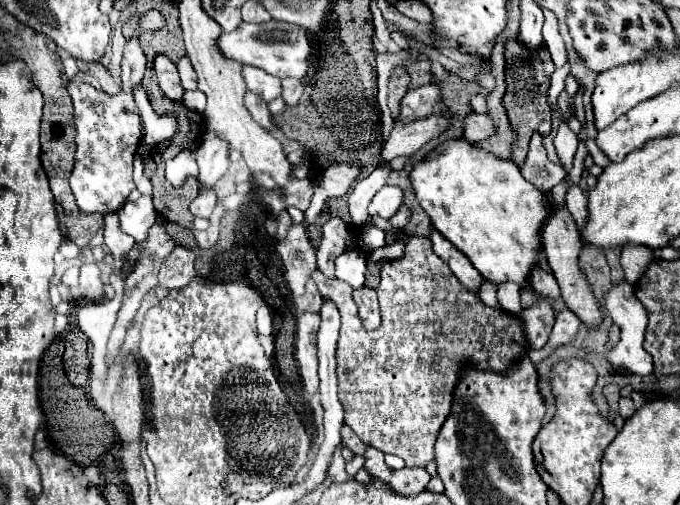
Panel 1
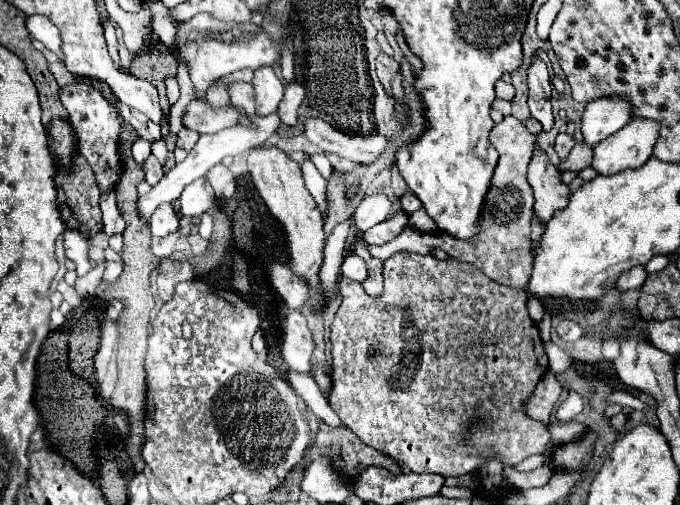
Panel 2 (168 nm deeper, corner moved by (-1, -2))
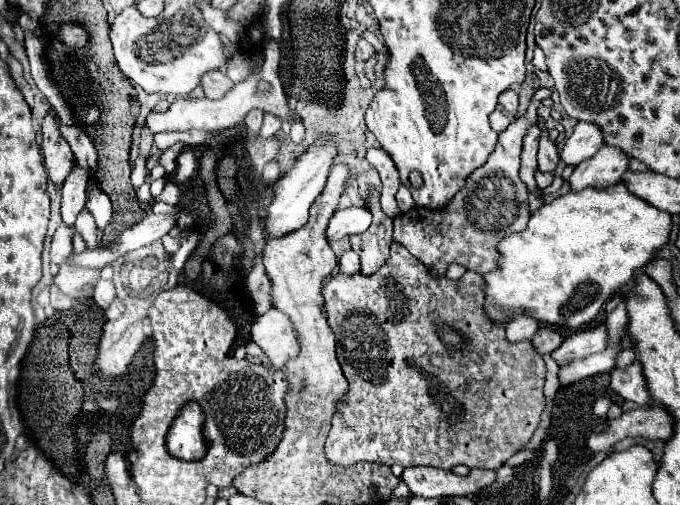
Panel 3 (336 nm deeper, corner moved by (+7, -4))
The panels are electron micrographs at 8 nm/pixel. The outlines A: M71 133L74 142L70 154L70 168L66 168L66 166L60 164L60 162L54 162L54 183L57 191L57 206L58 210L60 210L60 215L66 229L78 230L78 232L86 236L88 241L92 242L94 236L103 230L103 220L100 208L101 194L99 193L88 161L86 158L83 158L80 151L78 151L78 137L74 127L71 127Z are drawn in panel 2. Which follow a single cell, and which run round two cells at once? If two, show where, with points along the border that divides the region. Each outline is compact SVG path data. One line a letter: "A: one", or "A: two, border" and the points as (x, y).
A: one

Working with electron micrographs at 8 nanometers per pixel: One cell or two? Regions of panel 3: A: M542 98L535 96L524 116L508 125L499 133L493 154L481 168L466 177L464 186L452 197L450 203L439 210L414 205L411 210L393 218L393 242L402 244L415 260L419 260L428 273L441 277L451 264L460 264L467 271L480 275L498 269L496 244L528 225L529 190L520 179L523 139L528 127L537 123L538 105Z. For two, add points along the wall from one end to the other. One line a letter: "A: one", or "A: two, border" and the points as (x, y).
A: one

